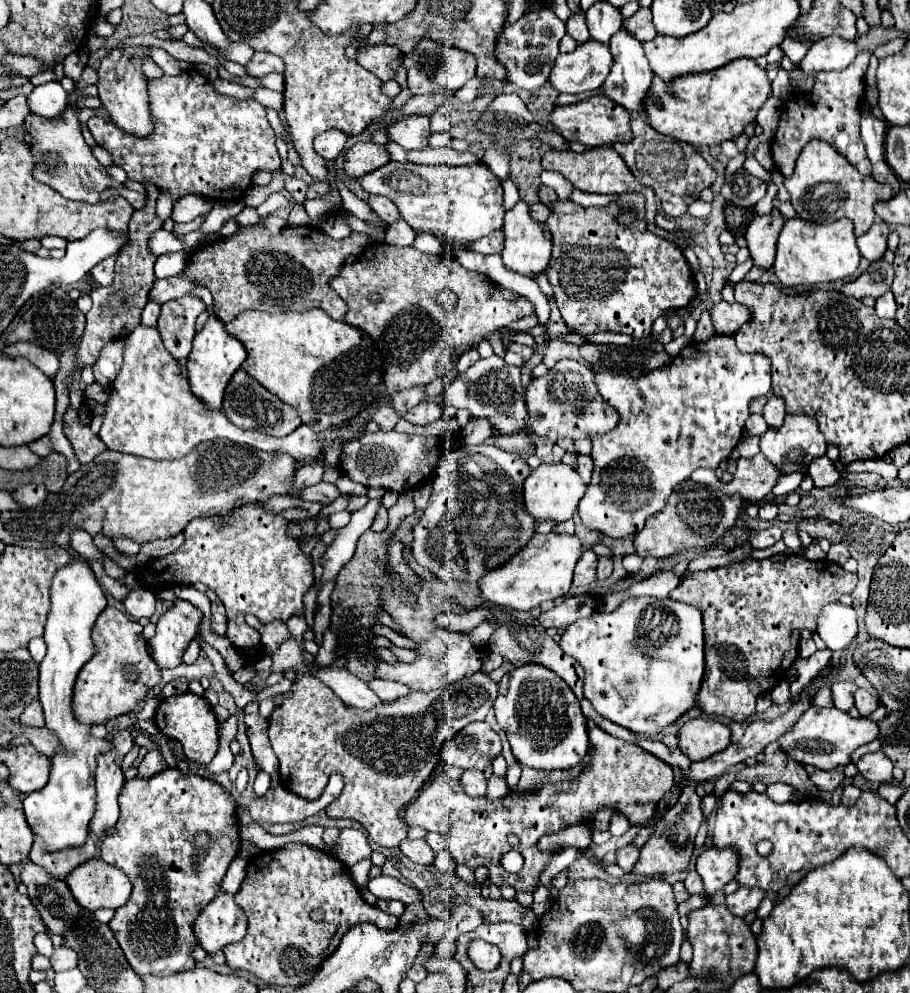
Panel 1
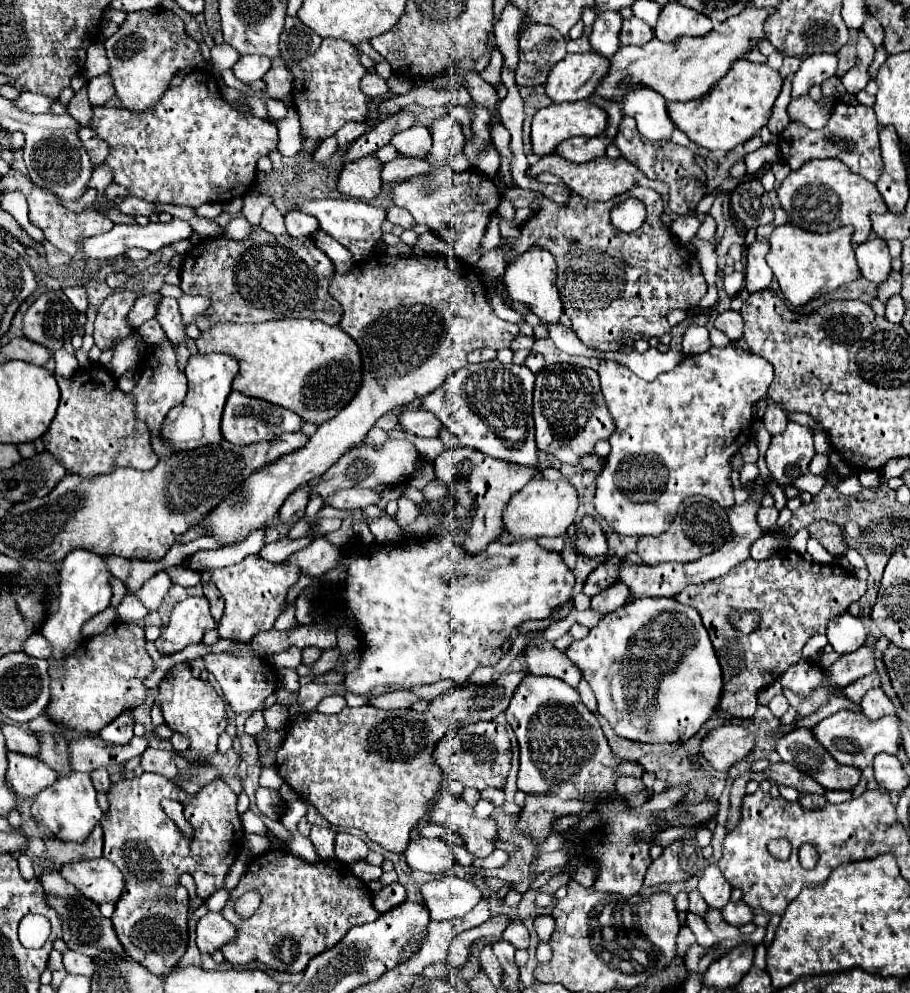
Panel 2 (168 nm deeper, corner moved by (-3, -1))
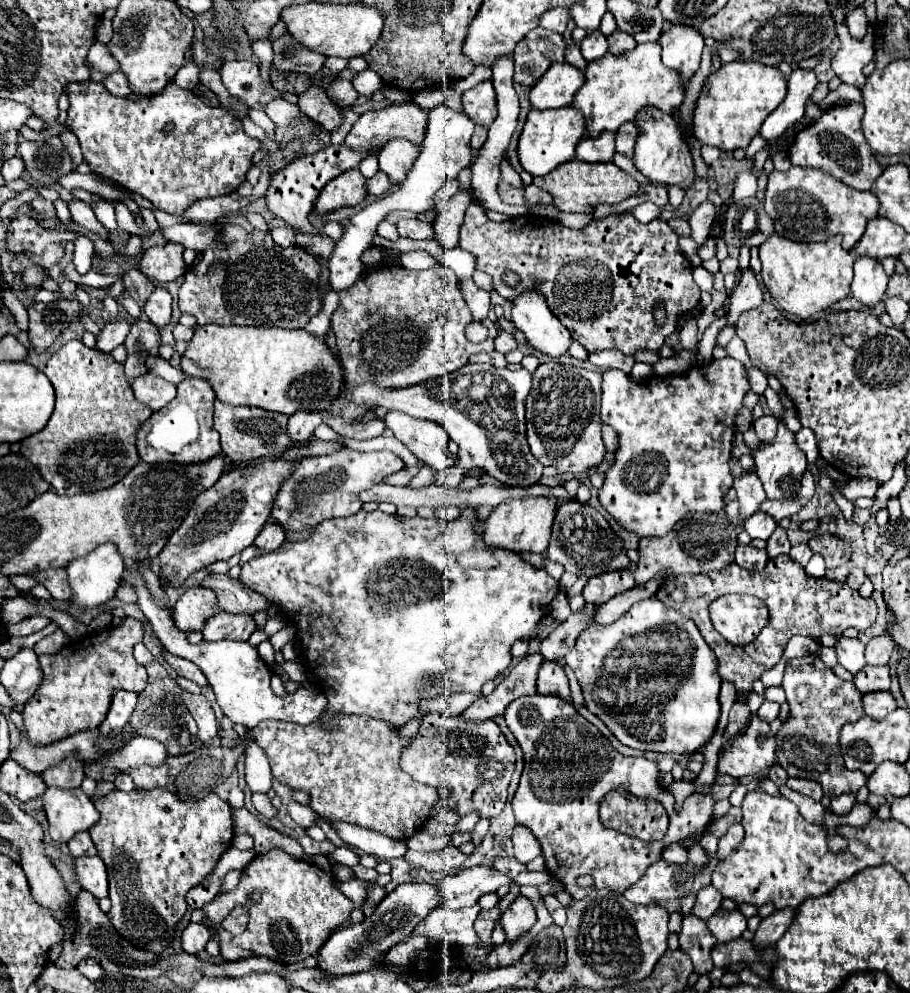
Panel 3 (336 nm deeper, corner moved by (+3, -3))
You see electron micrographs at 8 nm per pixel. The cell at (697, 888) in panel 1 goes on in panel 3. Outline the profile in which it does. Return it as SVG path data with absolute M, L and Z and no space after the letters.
M684 916L680 932L680 950L686 952L698 974L708 974L714 964L710 960L710 948L716 944L714 936L706 928L706 922L696 916Z

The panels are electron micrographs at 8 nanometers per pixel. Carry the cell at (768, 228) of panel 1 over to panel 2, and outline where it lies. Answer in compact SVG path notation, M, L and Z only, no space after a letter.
M754 240L746 248L746 290L748 292L758 292L770 286L772 282L772 270L766 264L766 254L768 254L768 240Z

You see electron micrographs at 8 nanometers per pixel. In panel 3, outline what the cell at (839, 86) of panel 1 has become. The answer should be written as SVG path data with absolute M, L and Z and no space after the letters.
M843 101L829 108L818 122L810 124L796 136L790 148L790 162L794 166L828 172L854 190L870 190L872 182L882 174L882 166L874 162L876 158L870 154L870 146L864 140L864 134L860 130L862 116L864 116L862 103Z

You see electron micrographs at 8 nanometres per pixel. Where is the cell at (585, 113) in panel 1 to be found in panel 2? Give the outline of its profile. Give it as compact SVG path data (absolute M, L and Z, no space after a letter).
M580 100L580 102L572 102L572 104L550 104L548 108L542 108L534 114L534 120L532 120L532 150L534 150L534 154L546 156L546 154L552 154L554 148L566 138L600 136L608 128L606 116L608 116L606 110L598 108L590 100Z

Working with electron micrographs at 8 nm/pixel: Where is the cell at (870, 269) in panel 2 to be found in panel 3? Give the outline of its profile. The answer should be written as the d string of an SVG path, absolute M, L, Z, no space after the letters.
M868 256L856 258L854 262L854 280L852 280L852 296L864 306L876 306L884 300L888 276L878 260L870 260Z

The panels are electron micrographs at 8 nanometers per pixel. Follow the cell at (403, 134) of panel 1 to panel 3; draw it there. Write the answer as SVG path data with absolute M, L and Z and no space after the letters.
M390 140L380 152L380 170L390 178L394 186L400 186L418 158L418 148L406 140Z

